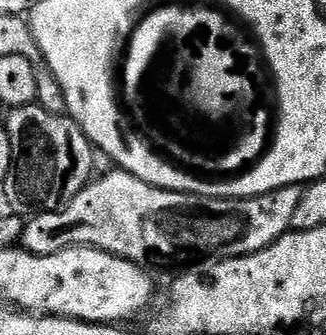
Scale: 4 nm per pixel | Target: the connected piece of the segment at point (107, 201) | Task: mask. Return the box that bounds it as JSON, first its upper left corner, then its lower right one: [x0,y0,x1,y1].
[19,168,304,268]

